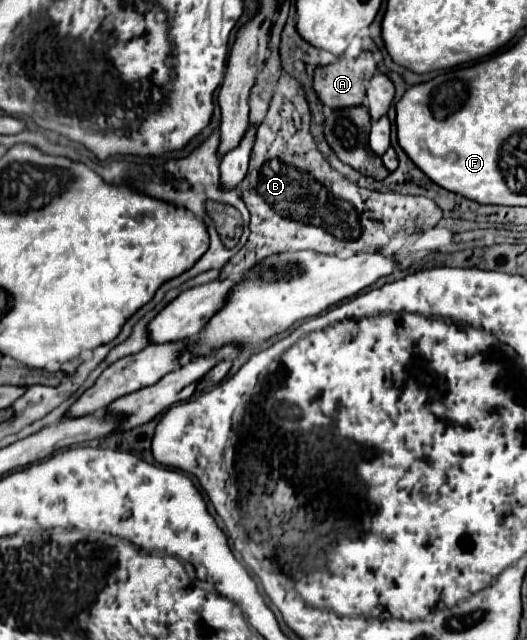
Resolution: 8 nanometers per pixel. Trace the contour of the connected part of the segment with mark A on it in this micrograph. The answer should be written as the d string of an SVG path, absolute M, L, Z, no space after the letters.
M361 52L357 58L341 56L329 66L315 68L315 90L329 108L359 106L365 98L365 80L375 72L371 52Z

